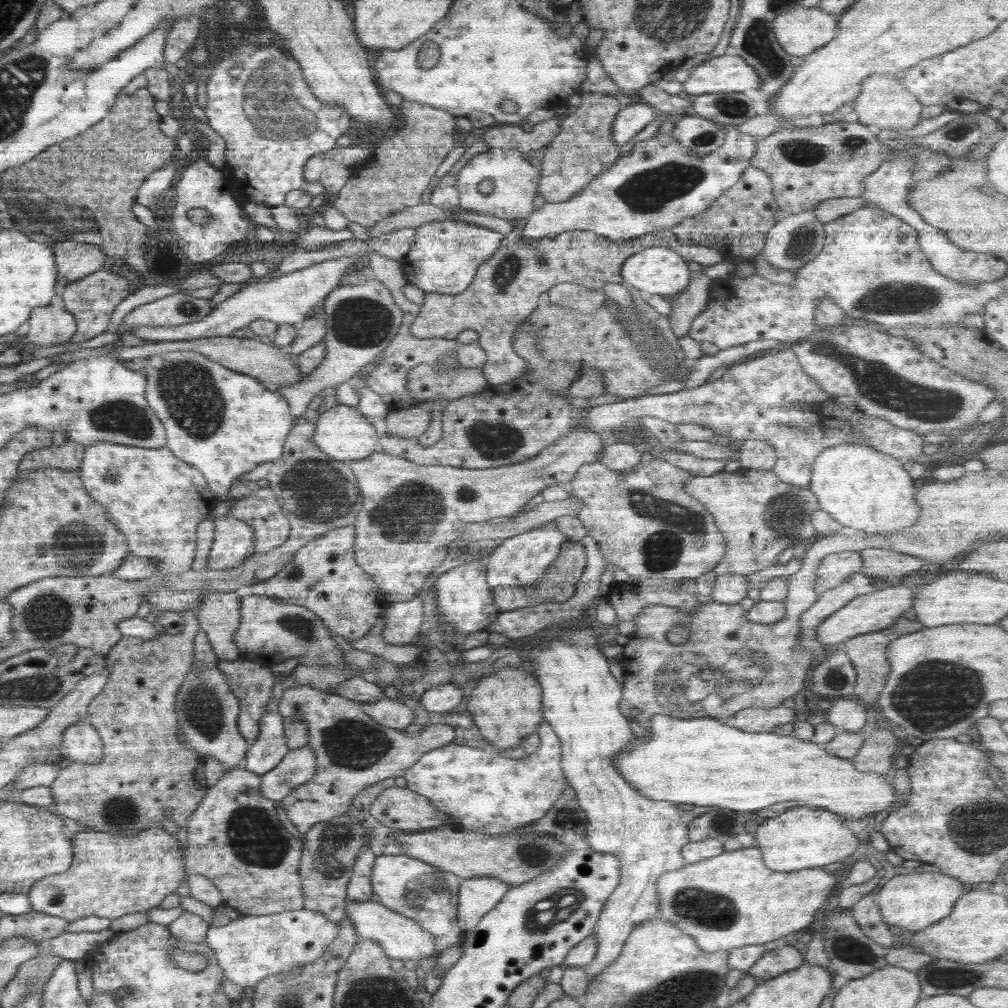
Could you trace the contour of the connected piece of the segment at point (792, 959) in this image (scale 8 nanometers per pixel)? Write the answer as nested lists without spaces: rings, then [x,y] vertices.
[[[792,944],[769,950],[754,963],[747,972],[756,979],[774,978],[779,974],[798,968],[804,963],[803,958]]]

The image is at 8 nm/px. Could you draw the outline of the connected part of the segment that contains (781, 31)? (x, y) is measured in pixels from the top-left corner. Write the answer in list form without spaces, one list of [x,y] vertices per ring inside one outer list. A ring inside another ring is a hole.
[[[801,7],[775,18],[771,30],[779,45],[796,58],[828,44],[836,35],[838,17],[818,7]]]

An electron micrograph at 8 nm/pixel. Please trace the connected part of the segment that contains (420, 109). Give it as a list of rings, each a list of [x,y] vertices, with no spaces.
[[[406,99],[395,111],[402,120],[401,126],[379,143],[368,161],[347,179],[346,186],[334,200],[334,209],[342,212],[350,222],[367,228],[384,217],[421,203],[421,195],[434,178],[438,166],[456,146],[452,132],[457,125],[453,114]]]

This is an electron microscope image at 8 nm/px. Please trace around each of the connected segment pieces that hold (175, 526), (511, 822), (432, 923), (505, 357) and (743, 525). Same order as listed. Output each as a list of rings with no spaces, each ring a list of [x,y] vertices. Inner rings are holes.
[[[95,442],[85,447],[79,470],[85,490],[105,506],[109,521],[125,535],[130,556],[153,558],[156,575],[170,576],[191,570],[198,525],[219,502],[197,468],[176,458],[166,446],[144,449]]]
[[[543,721],[538,725],[537,733],[540,736],[540,746],[536,752],[532,752],[529,756],[520,759],[514,758],[502,758],[496,754],[494,747],[486,746],[483,750],[481,748],[470,748],[468,746],[457,746],[454,743],[449,743],[447,746],[444,746],[440,749],[432,750],[420,757],[407,771],[403,774],[403,777],[406,779],[407,786],[416,794],[421,794],[423,797],[426,797],[433,805],[436,810],[448,814],[450,818],[450,825],[458,830],[469,830],[476,831],[482,834],[487,835],[500,835],[506,833],[512,833],[521,828],[526,824],[532,824],[532,822],[537,822],[540,818],[543,818],[548,813],[548,810],[552,808],[552,805],[557,801],[557,798],[566,790],[570,788],[570,784],[567,781],[566,775],[563,773],[561,758],[562,758],[562,748],[560,748],[560,740],[554,732],[552,726]]]
[[[378,854],[371,872],[373,898],[386,908],[415,920],[422,930],[437,939],[434,956],[420,960],[415,968],[431,971],[441,952],[463,938],[457,917],[457,890],[463,881],[458,875],[407,855]]]
[[[512,218],[514,231],[502,239],[500,248],[482,263],[474,280],[460,294],[425,293],[423,305],[411,324],[414,338],[444,338],[455,340],[464,330],[478,332],[478,345],[484,349],[487,361],[482,366],[490,385],[500,385],[529,372],[527,362],[512,348],[511,338],[516,327],[539,304],[538,297],[557,284],[567,282],[589,289],[603,289],[606,283],[622,282],[624,262],[648,247],[668,247],[690,262],[706,264],[708,246],[684,244],[671,230],[646,234],[624,242],[612,242],[586,230],[567,231],[556,237],[528,239],[523,234],[527,218]]]
[[[740,468],[734,472],[723,470],[714,476],[695,476],[686,482],[685,491],[695,498],[713,516],[718,530],[726,539],[726,552],[722,560],[713,568],[718,575],[734,573],[747,576],[758,570],[777,563],[778,555],[782,550],[793,547],[805,540],[809,545],[818,535],[811,524],[811,514],[818,510],[819,502],[816,500],[809,487],[800,488],[778,480],[771,470],[756,470]]]

